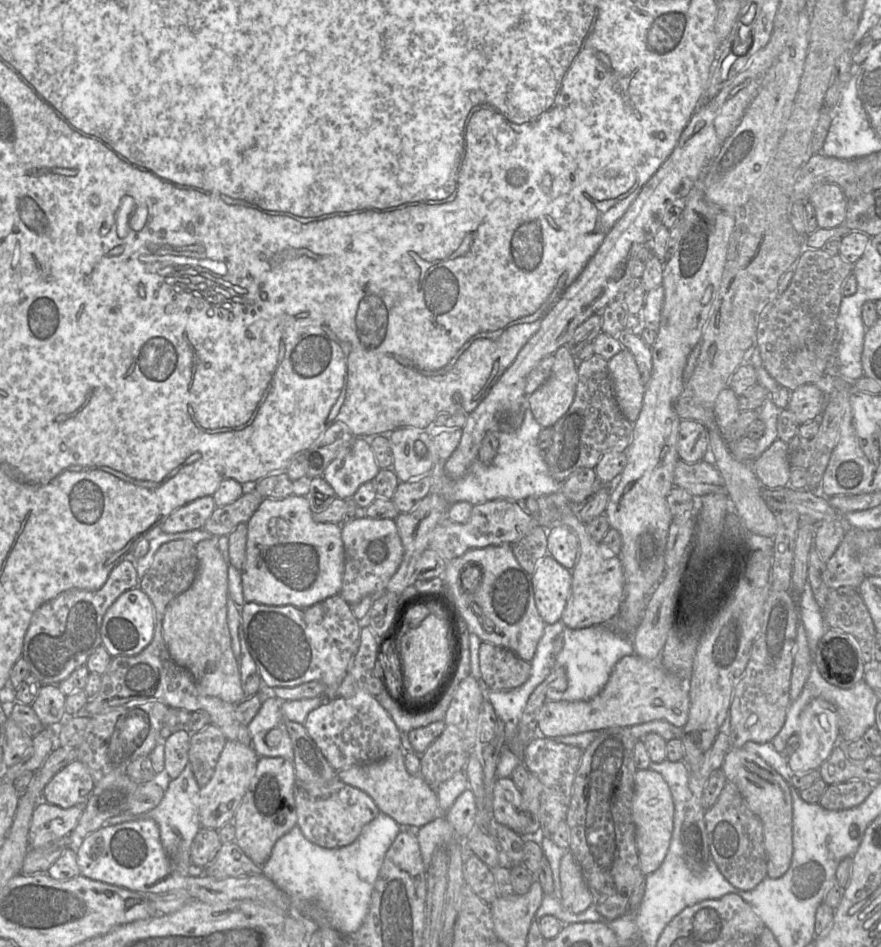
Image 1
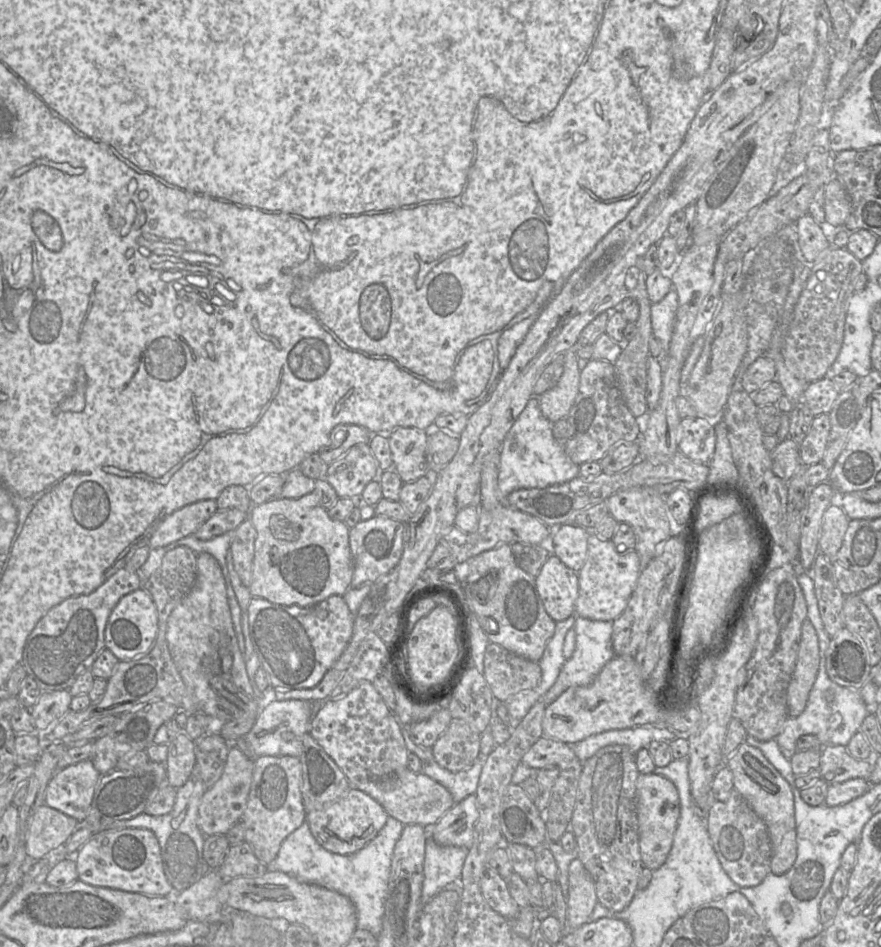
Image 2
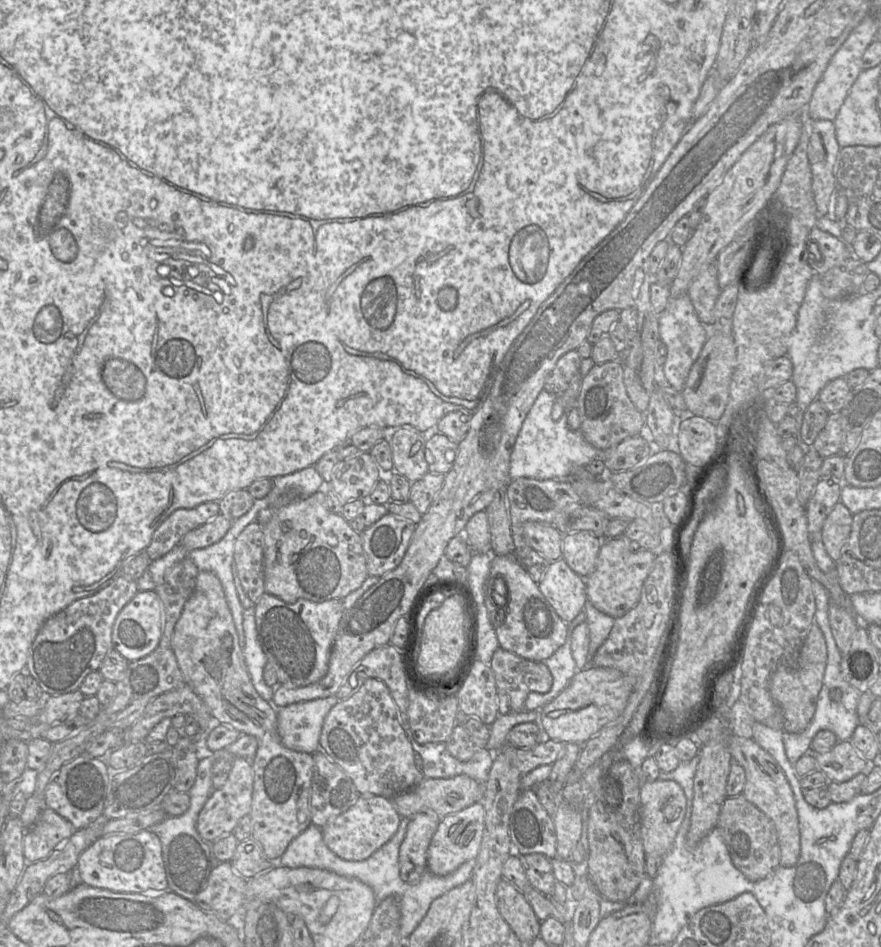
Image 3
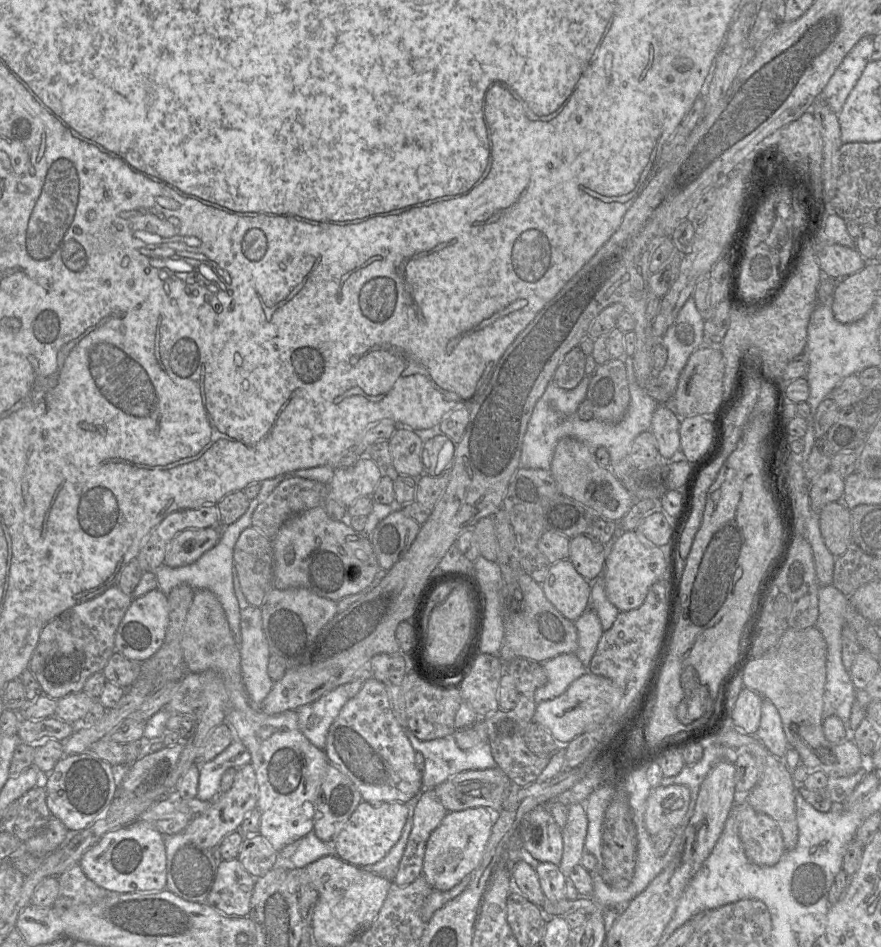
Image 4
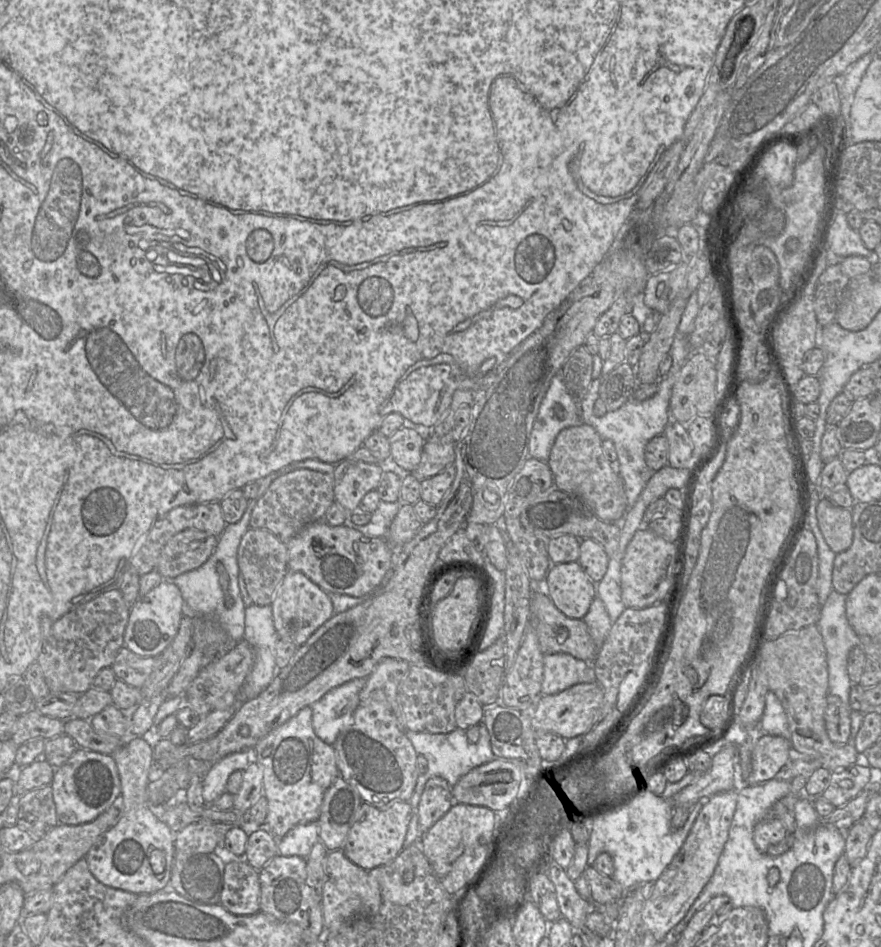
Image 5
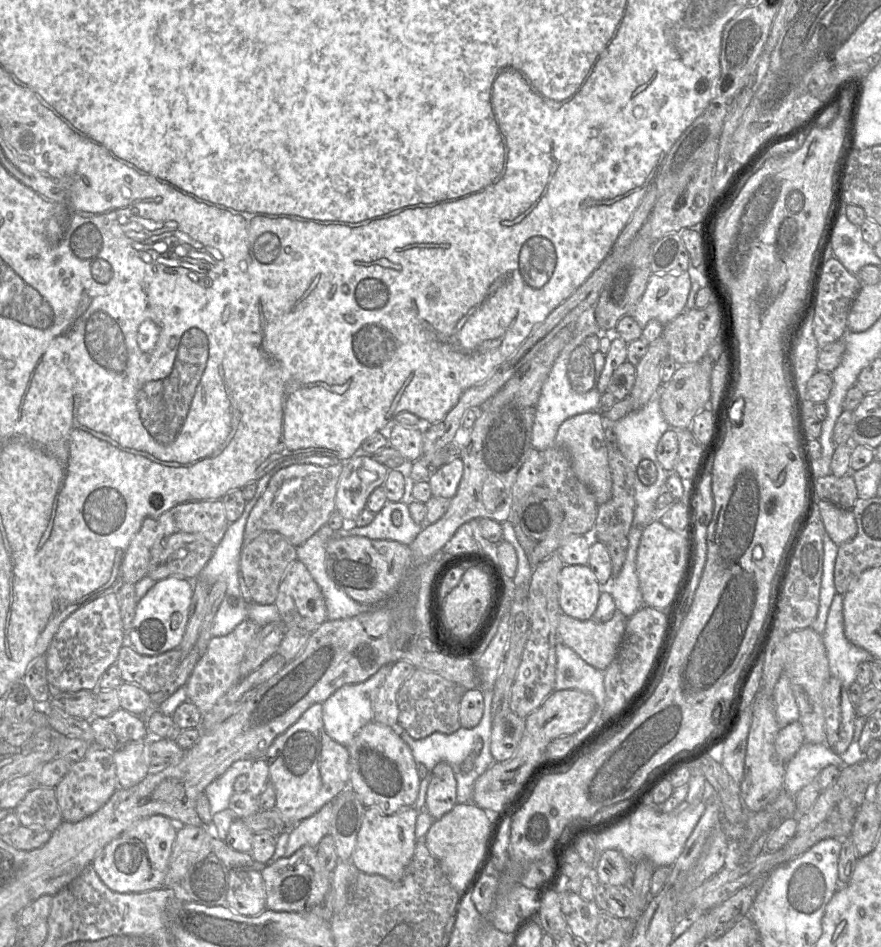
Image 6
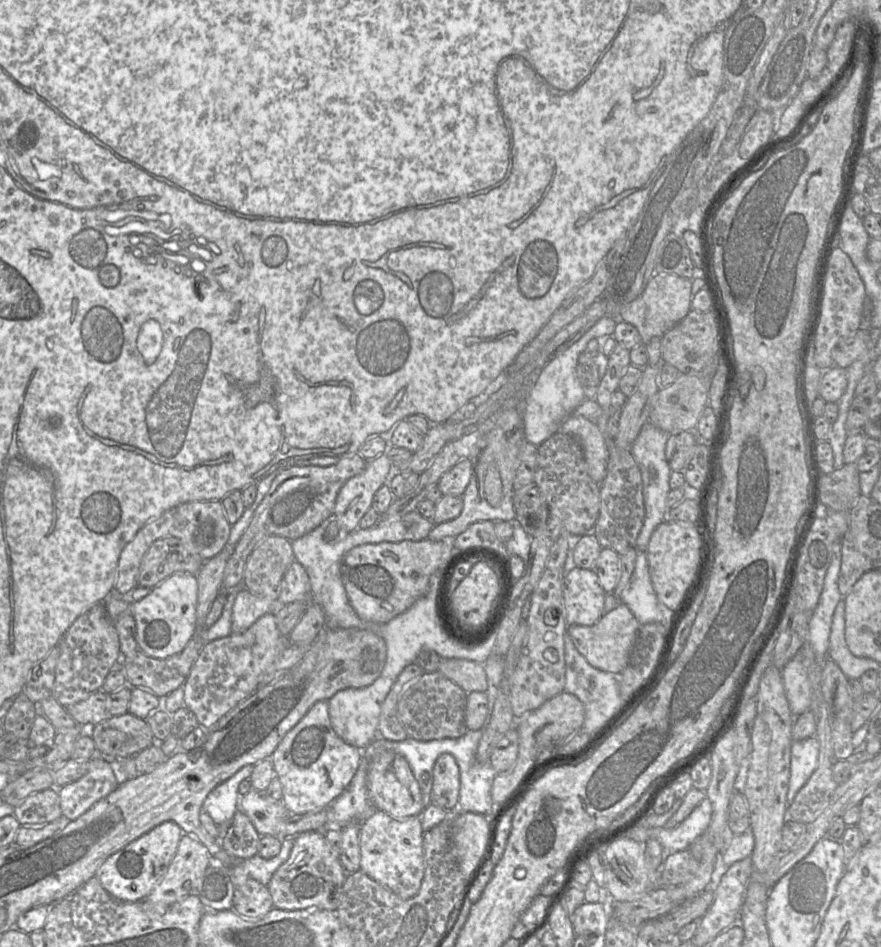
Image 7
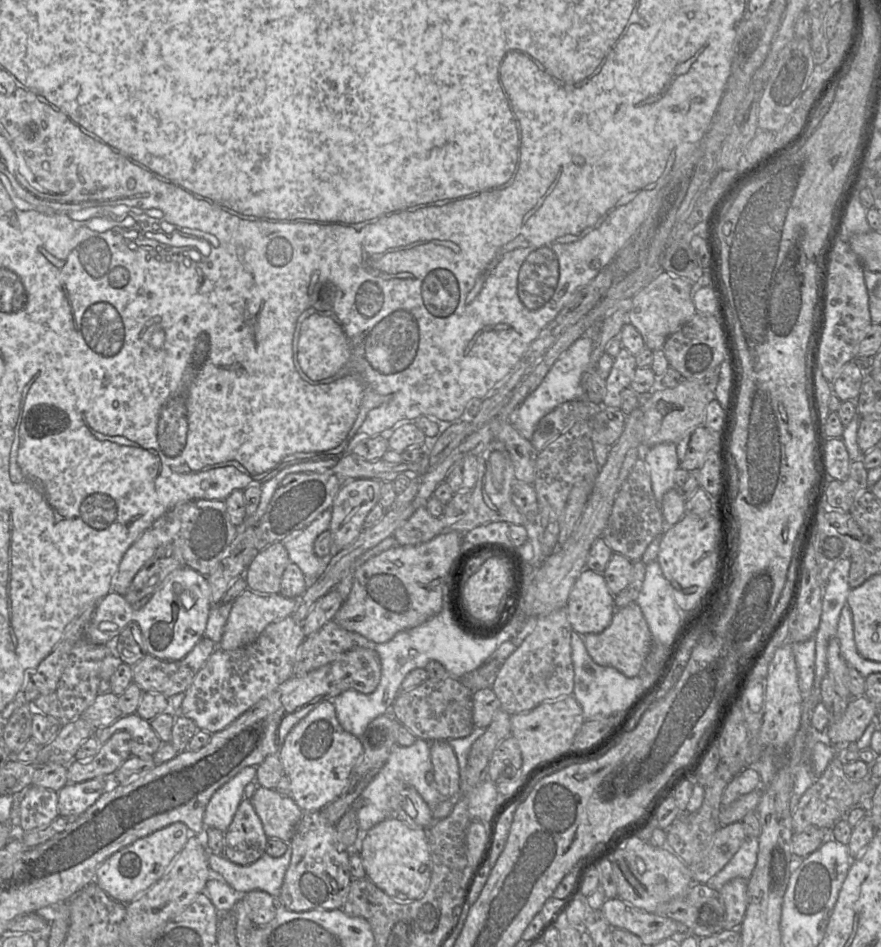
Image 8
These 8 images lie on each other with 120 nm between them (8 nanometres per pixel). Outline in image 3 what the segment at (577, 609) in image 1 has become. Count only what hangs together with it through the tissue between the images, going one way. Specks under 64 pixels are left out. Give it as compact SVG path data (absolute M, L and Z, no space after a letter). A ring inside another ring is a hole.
M622 537L602 539L594 571L589 576L582 577L586 581L587 599L596 609L613 618L623 616L638 603L643 583L653 567L655 557L656 553L651 550L629 549Z

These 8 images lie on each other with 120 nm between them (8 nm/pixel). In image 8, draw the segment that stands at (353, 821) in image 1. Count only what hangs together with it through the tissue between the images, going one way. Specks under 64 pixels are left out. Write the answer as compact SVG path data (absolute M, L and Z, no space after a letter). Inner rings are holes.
M391 816L367 831L361 843L360 857L366 877L398 902L418 900L429 887L431 856L424 828L412 829L396 816Z

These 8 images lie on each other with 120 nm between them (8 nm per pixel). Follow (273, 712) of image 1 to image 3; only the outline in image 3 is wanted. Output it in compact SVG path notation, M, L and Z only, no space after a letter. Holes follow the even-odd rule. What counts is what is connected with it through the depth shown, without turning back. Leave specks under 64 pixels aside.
M333 695L276 708L277 728L278 725L286 724L289 735L297 737L300 748L313 754L320 748L319 739L324 719L338 701Z

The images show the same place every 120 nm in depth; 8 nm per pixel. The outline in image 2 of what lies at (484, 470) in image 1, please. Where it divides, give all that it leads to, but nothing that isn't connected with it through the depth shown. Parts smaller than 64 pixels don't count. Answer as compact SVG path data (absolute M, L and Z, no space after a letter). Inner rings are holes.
M532 396L506 434L500 449L498 487L505 499L518 489L546 488L579 476L579 465L568 458L563 445L553 436L553 424L541 413L537 396Z

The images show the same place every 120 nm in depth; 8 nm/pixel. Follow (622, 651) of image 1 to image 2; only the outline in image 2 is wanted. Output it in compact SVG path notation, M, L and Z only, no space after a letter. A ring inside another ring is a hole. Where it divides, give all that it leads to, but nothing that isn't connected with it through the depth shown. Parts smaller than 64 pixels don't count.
M578 616L573 629L576 633L576 645L572 656L566 659L555 683L540 698L549 705L571 686L589 685L615 653L612 648L613 621L591 620Z

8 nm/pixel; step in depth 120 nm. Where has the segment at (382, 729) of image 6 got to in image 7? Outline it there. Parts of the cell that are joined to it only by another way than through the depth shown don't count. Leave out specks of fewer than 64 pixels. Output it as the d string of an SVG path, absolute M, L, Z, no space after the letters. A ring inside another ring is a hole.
M383 750L370 759L367 789L373 806L393 818L420 816L424 810L422 791L406 759L391 751Z

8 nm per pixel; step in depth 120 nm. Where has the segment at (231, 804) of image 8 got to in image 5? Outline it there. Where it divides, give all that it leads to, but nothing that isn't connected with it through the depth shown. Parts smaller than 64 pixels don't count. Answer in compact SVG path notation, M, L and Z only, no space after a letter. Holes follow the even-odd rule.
M250 751L229 754L217 761L205 774L203 782L203 798L205 803L212 803L224 792L230 775L237 771L245 771L251 763Z

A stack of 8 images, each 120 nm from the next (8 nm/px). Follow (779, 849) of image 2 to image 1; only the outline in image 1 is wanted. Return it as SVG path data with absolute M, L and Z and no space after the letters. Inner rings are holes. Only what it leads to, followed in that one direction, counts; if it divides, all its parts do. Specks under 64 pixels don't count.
M731 747L721 769L727 781L735 784L751 811L763 824L767 854L767 876L779 878L790 867L793 856L792 795L784 778L760 756L742 748Z

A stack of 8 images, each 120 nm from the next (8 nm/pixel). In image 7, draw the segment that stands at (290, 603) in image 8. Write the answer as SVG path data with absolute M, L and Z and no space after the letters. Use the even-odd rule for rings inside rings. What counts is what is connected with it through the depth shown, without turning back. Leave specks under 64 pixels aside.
M239 588L232 612L232 633L242 633L267 613L275 614L285 604L254 595L246 588Z

